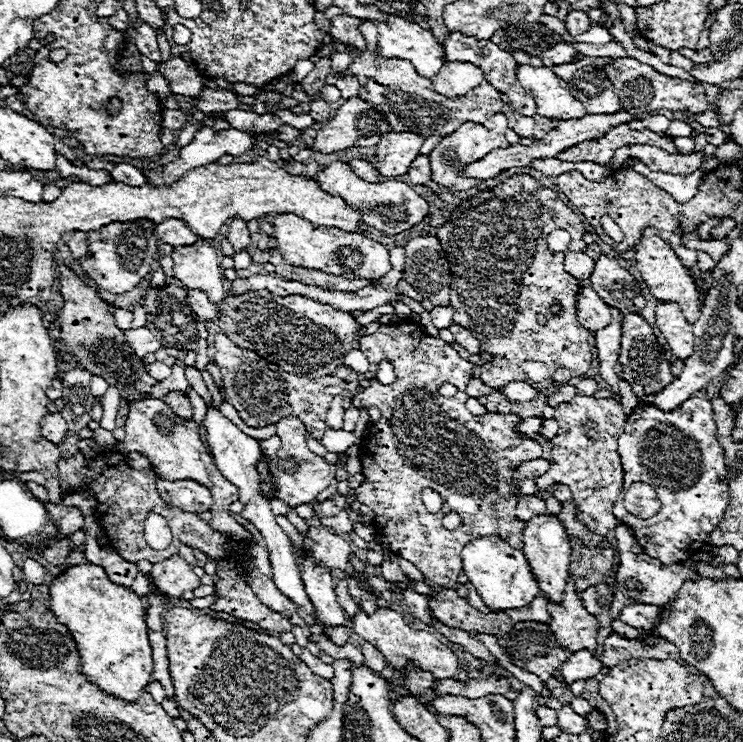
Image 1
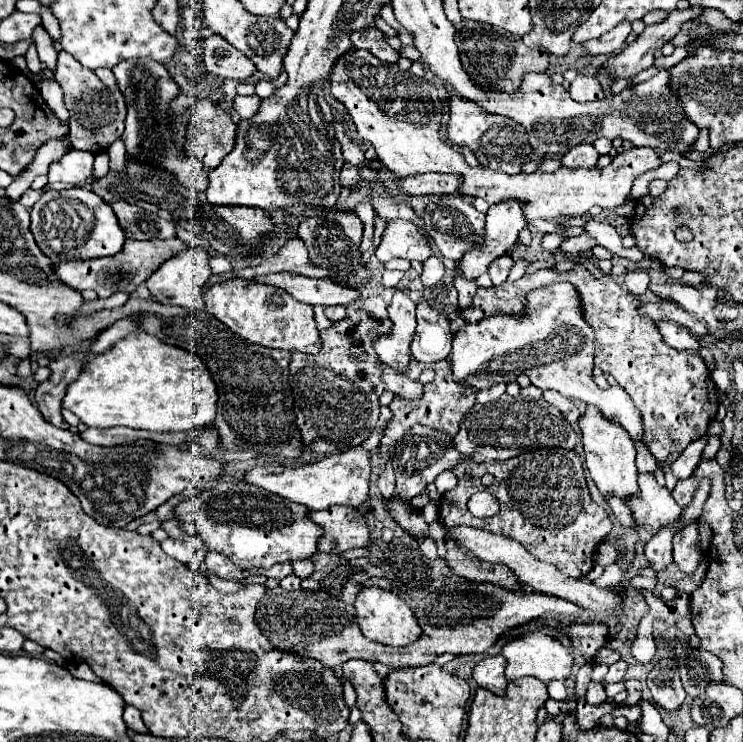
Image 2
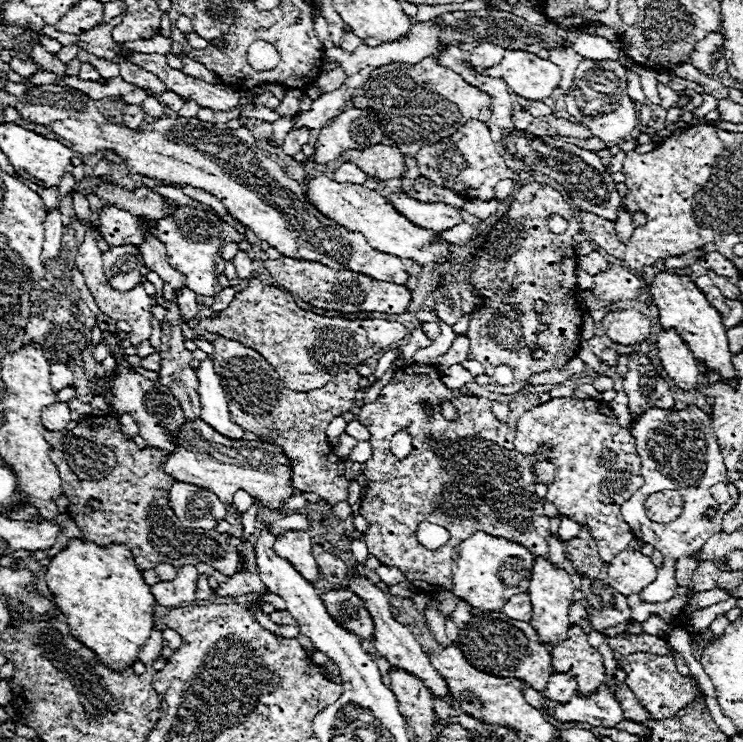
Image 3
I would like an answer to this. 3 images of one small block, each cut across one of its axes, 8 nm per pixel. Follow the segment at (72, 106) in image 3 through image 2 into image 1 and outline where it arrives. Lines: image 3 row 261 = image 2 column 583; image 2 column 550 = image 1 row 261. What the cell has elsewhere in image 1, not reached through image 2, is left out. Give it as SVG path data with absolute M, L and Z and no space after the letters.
M276 214L270 220L274 228L274 238L278 242L278 250L282 252L282 258L290 266L302 266L302 268L316 268L326 274L338 274L344 278L372 278L378 280L386 272L392 270L388 250L366 236L344 232L338 228L324 228L324 226L314 226L312 222L304 220L302 216L296 214Z

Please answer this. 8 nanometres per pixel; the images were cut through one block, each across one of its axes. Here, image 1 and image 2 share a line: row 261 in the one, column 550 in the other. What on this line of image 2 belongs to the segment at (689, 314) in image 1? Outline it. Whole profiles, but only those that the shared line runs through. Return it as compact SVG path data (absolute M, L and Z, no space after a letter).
M526 632L522 636L510 638L504 648L502 648L502 656L508 660L506 662L506 680L518 680L524 676L534 676L542 682L550 682L550 680L566 680L570 676L570 668L572 668L572 654L552 636L544 634L544 632Z

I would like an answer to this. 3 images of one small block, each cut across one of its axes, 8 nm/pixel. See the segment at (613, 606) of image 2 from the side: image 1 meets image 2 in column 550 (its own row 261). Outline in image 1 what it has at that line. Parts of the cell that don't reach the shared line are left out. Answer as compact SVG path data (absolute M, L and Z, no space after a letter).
M566 252L564 266L566 266L566 270L570 270L570 274L574 274L574 278L584 282L590 278L590 274L594 270L594 260L582 252Z

